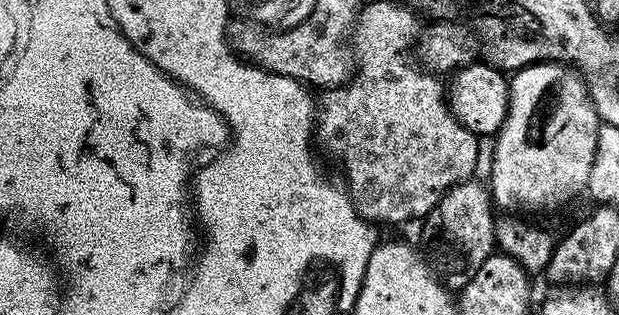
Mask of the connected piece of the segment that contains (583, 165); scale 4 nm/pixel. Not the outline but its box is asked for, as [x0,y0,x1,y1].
[488,63,601,212]

